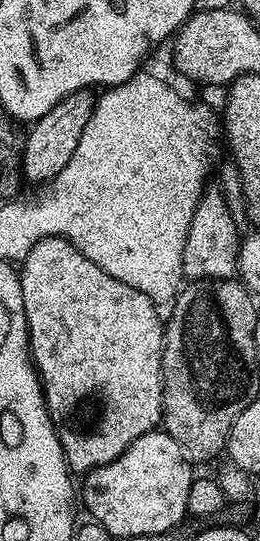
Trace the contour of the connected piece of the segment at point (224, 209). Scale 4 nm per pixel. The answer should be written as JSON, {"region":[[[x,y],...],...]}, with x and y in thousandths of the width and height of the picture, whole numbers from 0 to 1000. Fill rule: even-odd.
{"region":[[[796,349],[773,359],[750,401],[735,401],[735,423],[719,423],[719,445],[704,453],[700,510],[727,519],[892,516],[915,506],[912,484],[927,466],[931,429],[912,429],[896,390],[850,353]]]}

